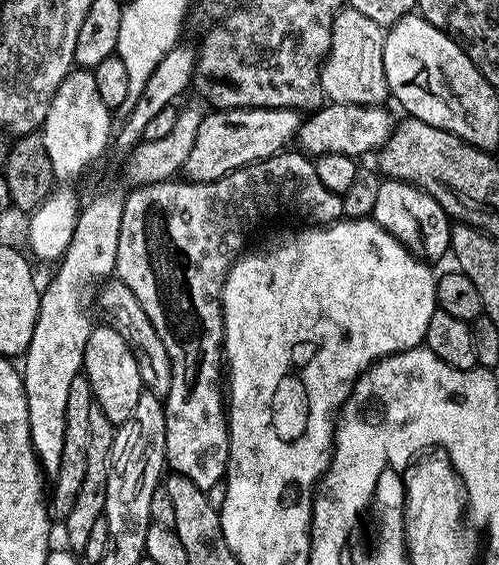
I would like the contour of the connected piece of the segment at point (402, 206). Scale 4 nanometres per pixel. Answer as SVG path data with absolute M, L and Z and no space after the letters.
M396 180L382 181L379 188L379 196L375 200L375 208L371 215L373 221L377 222L391 236L395 236L410 252L430 264L437 264L444 254L450 253L449 231L451 219L449 213L438 204L427 192L423 192L418 186L412 186L410 182L399 182Z

